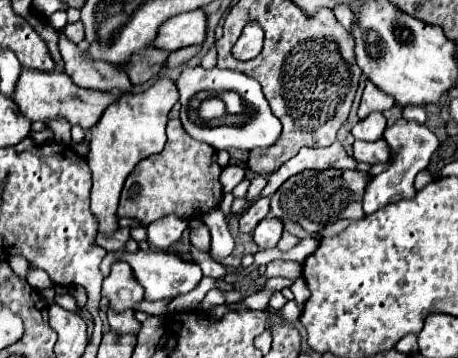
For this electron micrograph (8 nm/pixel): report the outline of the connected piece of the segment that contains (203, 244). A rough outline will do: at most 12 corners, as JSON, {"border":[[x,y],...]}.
{"border":[[207,225],[191,229],[191,243],[201,251],[209,249]]}

